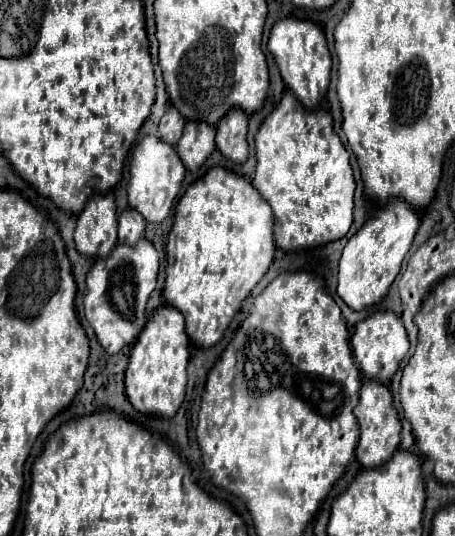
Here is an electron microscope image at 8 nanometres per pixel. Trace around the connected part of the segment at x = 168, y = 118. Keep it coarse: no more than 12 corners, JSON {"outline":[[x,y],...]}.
{"outline":[[169,105],[159,123],[159,137],[175,145],[185,119]]}

